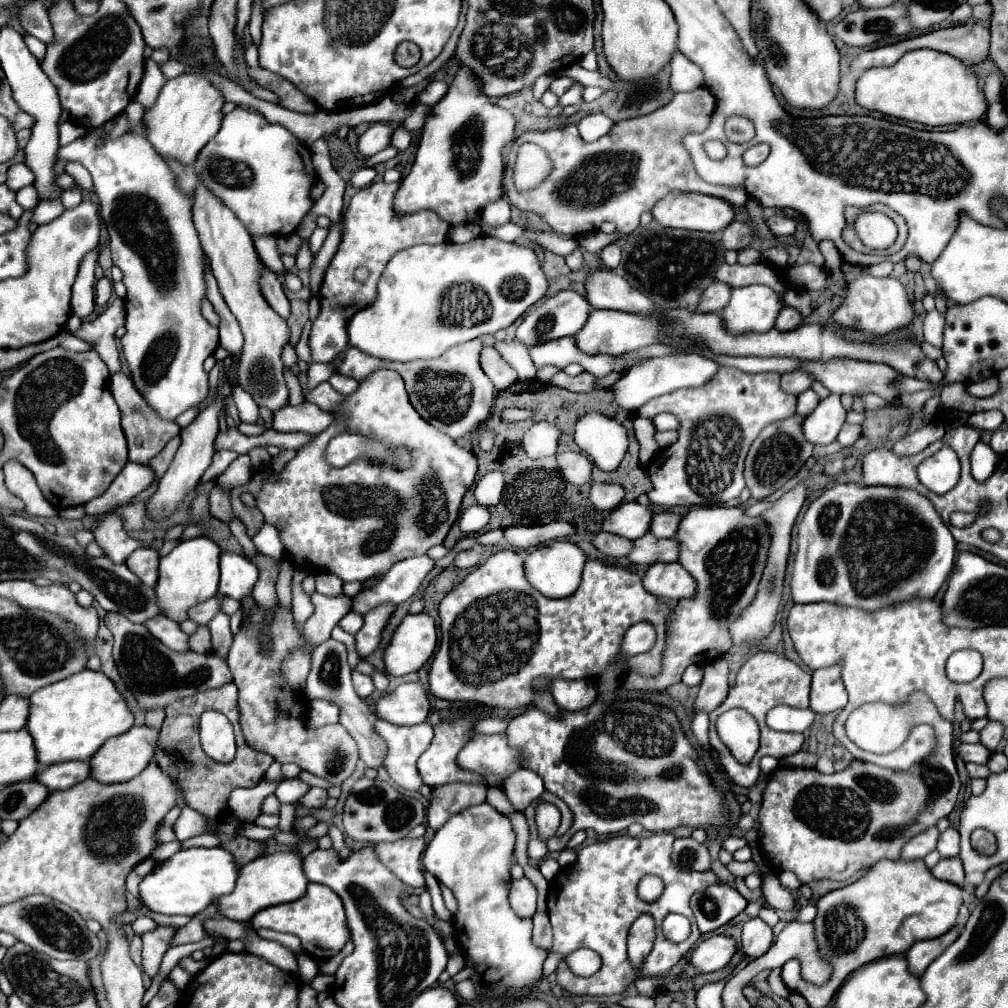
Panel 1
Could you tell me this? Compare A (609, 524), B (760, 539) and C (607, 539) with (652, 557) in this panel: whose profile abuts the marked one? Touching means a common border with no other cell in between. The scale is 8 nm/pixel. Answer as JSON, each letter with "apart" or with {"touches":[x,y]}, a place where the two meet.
{"A":{"touches":[641,536]},"B":{"touches":[678,548]},"C":{"touches":[631,548]}}

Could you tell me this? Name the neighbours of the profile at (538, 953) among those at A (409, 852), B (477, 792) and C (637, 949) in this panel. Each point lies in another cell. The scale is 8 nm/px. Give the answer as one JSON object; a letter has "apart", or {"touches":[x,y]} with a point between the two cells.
{"A":{"touches":[421,857]},"B":{"touches":[458,814]},"C":"apart"}

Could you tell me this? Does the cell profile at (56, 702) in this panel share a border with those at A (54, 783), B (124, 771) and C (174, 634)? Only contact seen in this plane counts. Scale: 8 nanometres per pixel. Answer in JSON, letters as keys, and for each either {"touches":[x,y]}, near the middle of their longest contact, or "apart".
{"A":{"touches":[64,762]},"B":{"touches":[107,738]},"C":"apart"}

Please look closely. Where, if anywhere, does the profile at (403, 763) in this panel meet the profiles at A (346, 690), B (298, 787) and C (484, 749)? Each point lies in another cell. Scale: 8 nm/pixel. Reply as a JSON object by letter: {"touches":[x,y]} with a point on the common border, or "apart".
{"A":{"touches":[383,741]},"B":"apart","C":"apart"}

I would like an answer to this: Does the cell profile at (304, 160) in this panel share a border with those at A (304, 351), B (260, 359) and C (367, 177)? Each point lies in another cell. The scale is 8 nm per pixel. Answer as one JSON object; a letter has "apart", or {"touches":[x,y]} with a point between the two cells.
{"A":"apart","B":{"touches":[228,208]},"C":"apart"}

